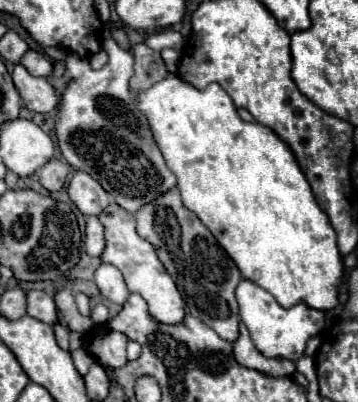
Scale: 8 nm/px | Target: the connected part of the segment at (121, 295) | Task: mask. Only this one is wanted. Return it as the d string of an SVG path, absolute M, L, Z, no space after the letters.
M101 264L95 270L95 284L101 290L101 294L115 302L117 306L123 306L129 298L129 290L125 286L125 280L121 276L121 272L117 268L113 268L111 264Z

